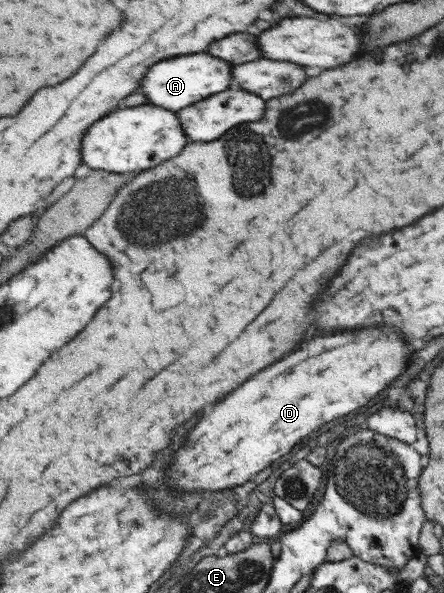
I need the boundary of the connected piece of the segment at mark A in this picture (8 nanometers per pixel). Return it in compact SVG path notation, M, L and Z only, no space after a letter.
M208 52L182 55L164 59L163 62L151 67L140 87L140 92L146 95L149 104L178 112L233 87L233 74L235 74L234 64L221 59L220 56Z

